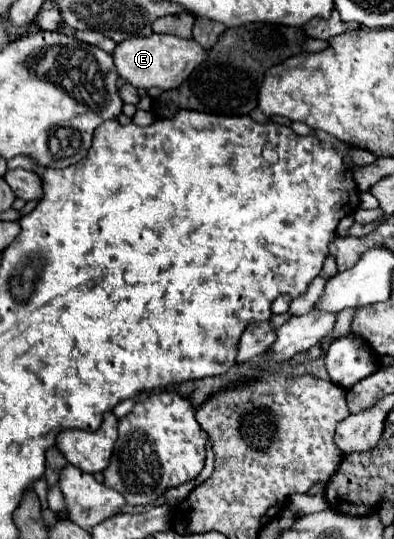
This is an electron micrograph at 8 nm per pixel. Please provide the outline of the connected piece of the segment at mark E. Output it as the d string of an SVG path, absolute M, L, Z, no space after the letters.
M151 35L151 37L131 37L119 43L113 51L115 69L129 85L137 89L175 89L179 87L191 71L207 59L207 51L193 39L179 39L175 35Z

